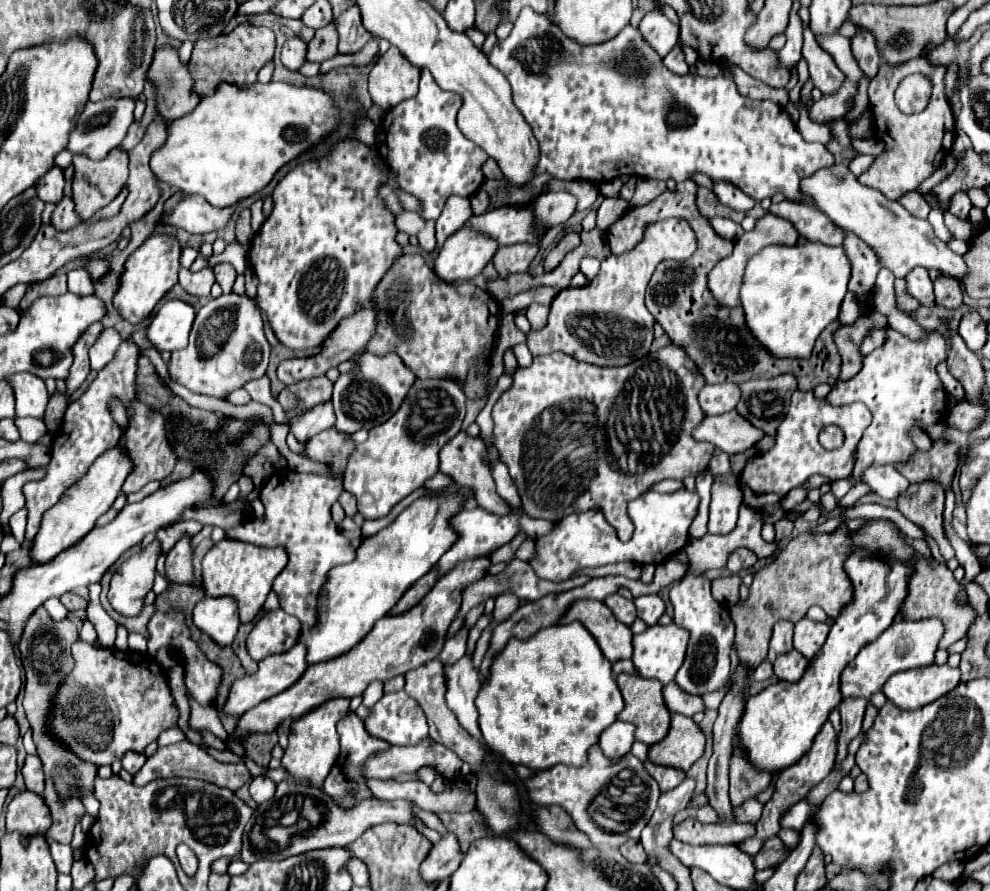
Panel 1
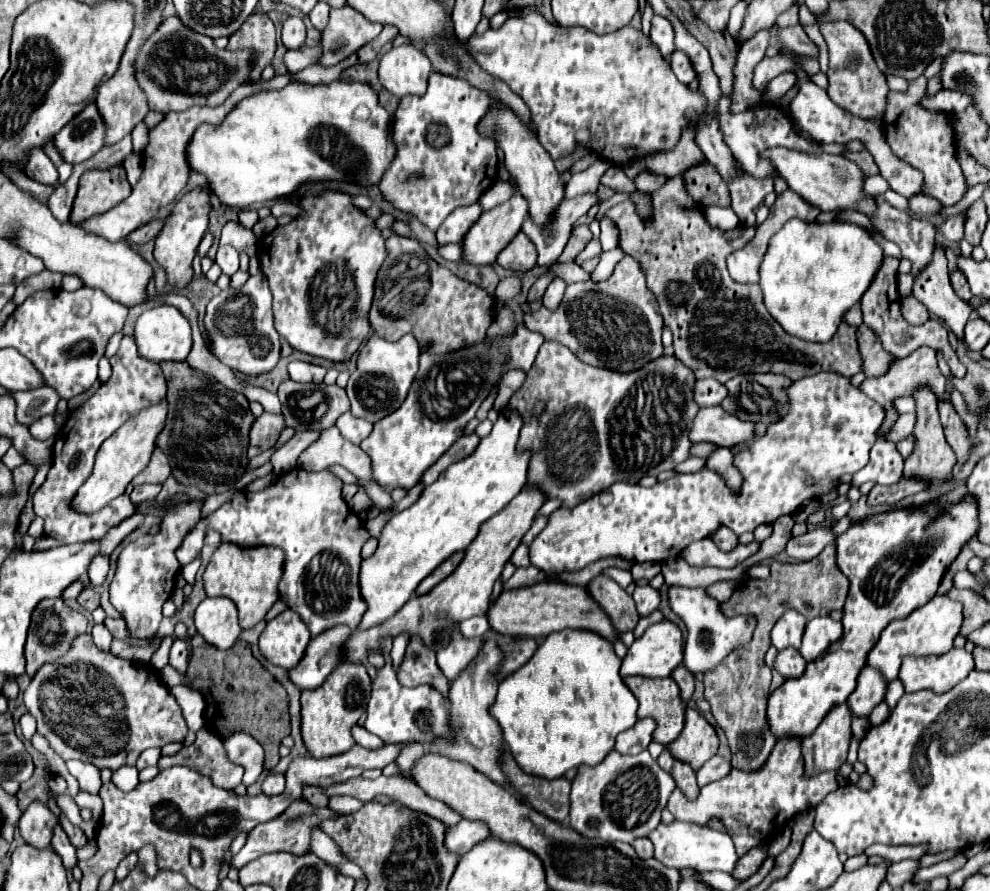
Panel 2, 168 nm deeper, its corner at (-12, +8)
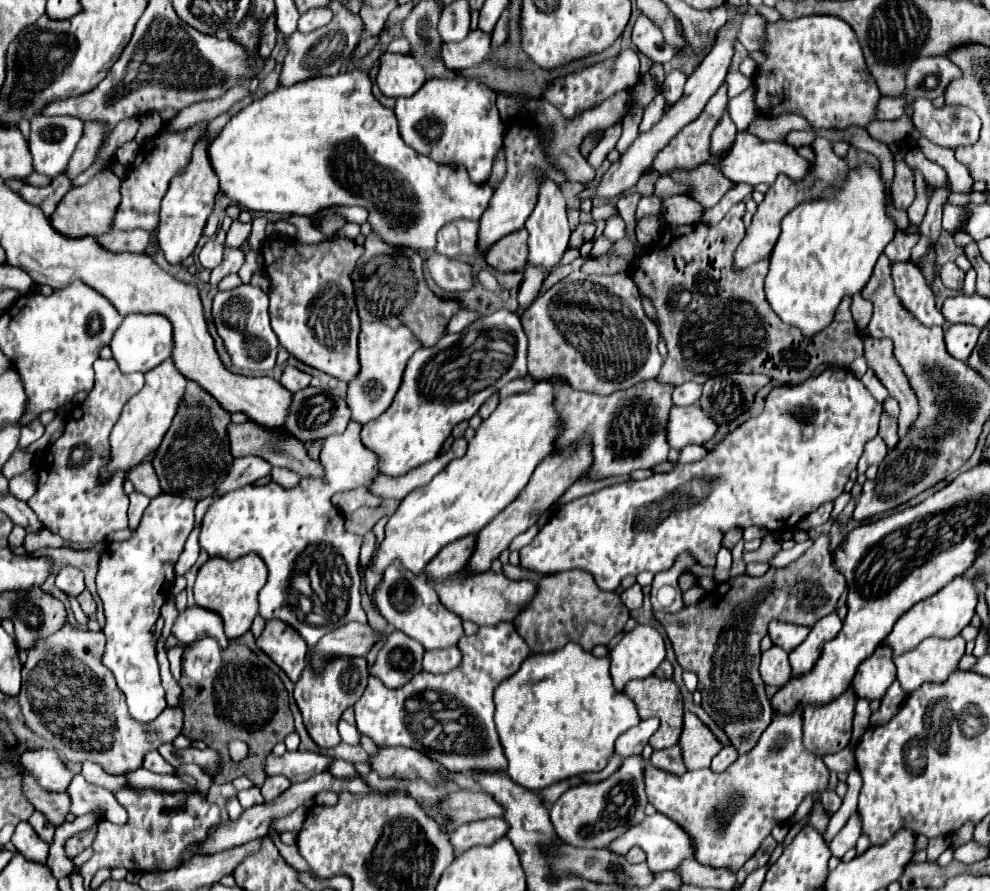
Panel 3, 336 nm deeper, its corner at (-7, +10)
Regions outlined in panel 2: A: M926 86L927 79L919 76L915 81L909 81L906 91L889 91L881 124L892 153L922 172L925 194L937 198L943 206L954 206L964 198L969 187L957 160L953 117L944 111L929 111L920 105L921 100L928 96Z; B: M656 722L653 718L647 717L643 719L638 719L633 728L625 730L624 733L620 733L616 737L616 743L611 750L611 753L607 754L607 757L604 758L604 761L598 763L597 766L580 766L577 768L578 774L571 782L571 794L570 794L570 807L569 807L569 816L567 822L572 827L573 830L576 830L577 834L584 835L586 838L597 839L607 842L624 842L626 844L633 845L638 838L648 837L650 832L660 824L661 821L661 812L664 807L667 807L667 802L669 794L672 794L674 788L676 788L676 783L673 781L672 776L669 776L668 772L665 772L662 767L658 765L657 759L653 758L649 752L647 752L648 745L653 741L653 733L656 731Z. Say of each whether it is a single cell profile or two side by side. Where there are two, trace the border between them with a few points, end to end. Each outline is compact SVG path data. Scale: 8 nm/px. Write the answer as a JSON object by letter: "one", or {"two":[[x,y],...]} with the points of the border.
{"A":"one","B":{"two":[[613,748],[615,751],[623,754],[635,754],[643,749],[646,750]]}}

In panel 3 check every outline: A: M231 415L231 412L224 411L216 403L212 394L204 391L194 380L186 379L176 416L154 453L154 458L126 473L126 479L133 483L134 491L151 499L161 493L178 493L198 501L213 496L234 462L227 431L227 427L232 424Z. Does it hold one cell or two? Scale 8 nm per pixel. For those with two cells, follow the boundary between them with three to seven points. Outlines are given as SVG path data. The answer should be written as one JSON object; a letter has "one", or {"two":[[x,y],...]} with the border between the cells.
{"A":{"two":[[152,461],[151,463],[162,492]]}}

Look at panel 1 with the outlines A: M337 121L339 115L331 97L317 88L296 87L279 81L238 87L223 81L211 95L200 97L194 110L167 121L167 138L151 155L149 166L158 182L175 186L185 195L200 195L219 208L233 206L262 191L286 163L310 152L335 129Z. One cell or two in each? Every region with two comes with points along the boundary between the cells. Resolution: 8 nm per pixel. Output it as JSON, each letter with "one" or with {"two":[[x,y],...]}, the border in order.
{"A":"one"}

